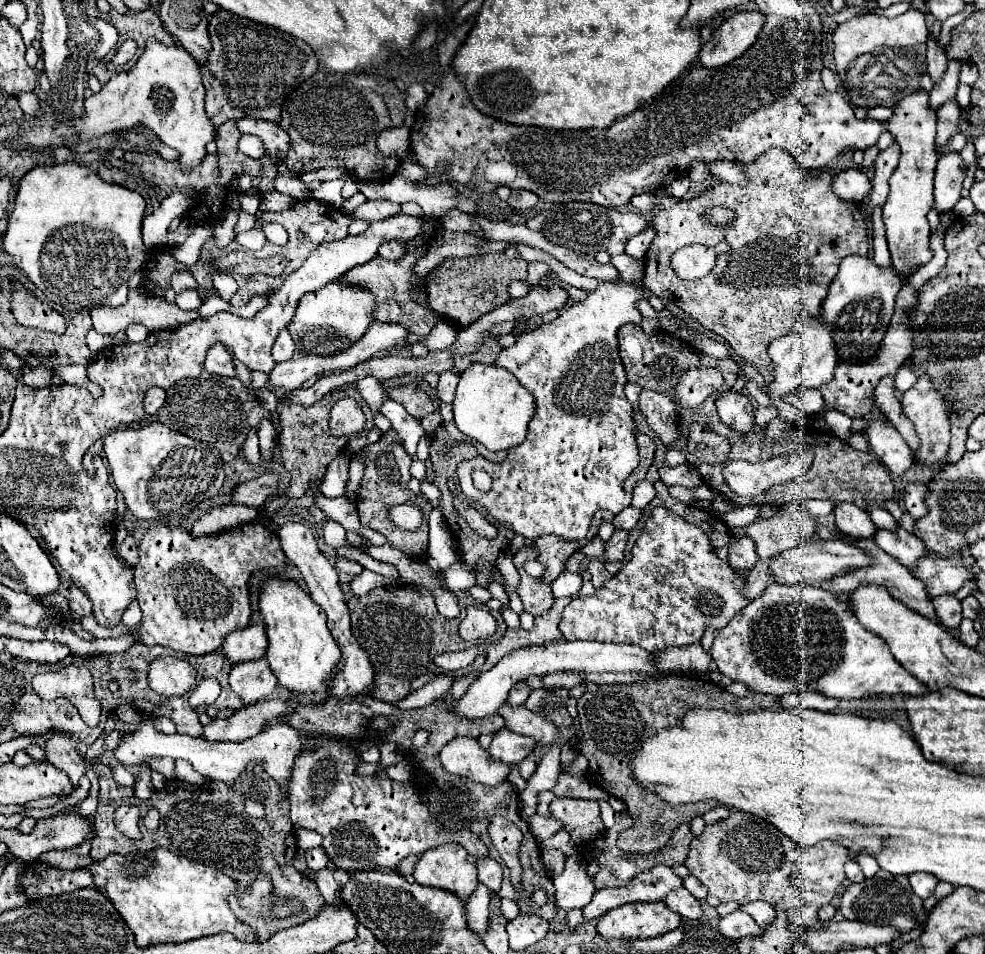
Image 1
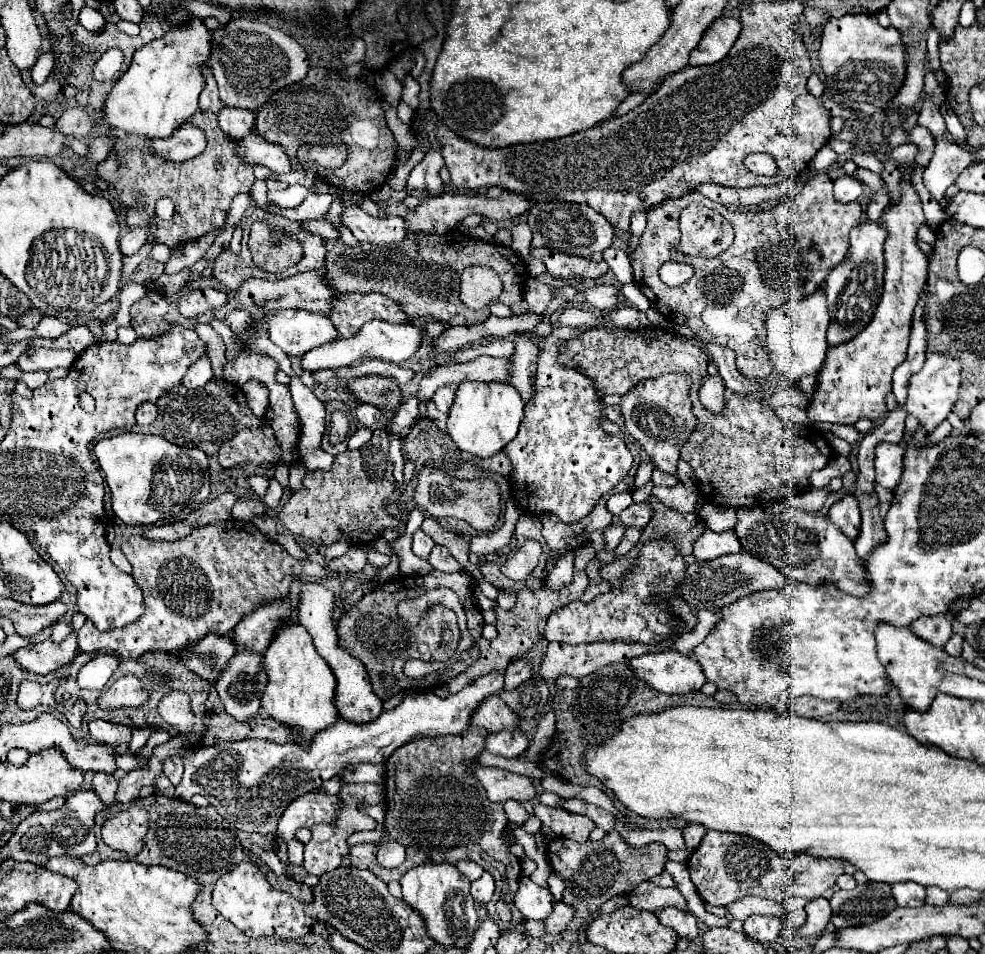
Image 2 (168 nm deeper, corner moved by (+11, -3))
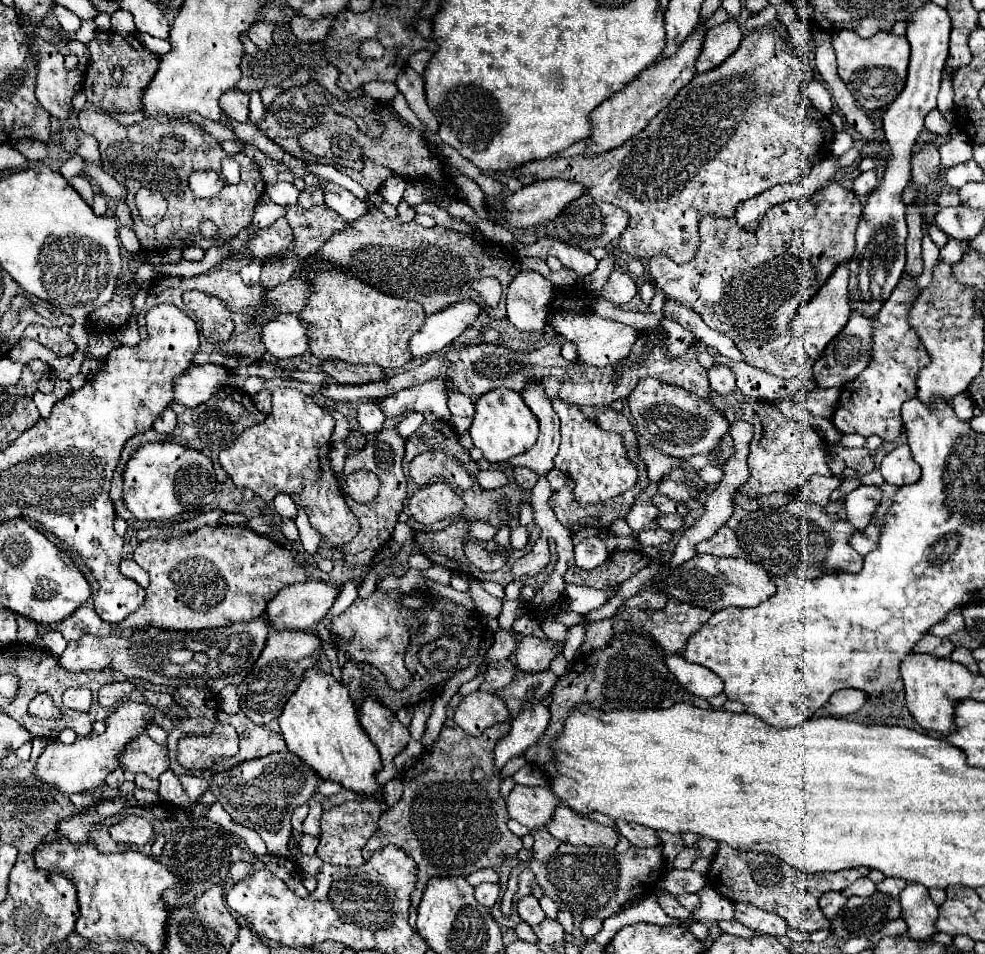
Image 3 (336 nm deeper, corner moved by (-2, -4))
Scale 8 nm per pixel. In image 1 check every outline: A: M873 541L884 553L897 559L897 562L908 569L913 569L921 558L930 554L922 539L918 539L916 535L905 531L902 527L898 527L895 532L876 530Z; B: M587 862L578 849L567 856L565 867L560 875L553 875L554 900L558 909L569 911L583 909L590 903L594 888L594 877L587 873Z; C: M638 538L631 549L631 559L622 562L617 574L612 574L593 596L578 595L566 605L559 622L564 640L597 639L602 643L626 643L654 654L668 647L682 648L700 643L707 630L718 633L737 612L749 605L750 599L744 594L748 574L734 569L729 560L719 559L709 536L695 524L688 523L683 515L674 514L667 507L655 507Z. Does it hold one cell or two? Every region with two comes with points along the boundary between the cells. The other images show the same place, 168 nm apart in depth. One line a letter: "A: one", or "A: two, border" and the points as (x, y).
A: one
B: one
C: one

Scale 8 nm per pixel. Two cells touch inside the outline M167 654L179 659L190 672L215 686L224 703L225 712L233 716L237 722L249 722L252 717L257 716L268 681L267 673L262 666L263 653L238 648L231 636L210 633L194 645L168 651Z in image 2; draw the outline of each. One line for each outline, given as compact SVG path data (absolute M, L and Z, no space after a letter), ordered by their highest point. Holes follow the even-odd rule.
M210 633L196 642L167 654L179 659L190 672L216 686L219 676L236 654L238 647L231 636Z
M238 648L236 654L227 663L222 675L216 683L216 690L224 703L225 712L233 716L237 722L249 722L261 707L263 691L267 686L267 673L262 666L263 653L255 653L250 649Z

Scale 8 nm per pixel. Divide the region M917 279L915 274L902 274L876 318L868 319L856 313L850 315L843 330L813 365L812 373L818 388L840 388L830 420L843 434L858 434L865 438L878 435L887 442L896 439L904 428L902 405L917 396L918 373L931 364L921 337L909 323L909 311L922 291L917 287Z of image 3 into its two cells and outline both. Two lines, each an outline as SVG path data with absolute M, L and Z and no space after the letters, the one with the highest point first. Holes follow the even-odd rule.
M902 274L898 285L874 318L872 353L867 367L840 388L839 399L830 420L843 434L858 434L865 438L878 435L887 442L896 439L904 428L902 405L917 396L918 373L931 364L931 357L921 337L909 323L909 311L922 291L917 287L917 279L915 274Z
M861 314L850 315L843 330L827 345L823 355L813 365L813 376L818 388L841 388L846 381L853 380L867 367L872 353L872 327L874 319Z

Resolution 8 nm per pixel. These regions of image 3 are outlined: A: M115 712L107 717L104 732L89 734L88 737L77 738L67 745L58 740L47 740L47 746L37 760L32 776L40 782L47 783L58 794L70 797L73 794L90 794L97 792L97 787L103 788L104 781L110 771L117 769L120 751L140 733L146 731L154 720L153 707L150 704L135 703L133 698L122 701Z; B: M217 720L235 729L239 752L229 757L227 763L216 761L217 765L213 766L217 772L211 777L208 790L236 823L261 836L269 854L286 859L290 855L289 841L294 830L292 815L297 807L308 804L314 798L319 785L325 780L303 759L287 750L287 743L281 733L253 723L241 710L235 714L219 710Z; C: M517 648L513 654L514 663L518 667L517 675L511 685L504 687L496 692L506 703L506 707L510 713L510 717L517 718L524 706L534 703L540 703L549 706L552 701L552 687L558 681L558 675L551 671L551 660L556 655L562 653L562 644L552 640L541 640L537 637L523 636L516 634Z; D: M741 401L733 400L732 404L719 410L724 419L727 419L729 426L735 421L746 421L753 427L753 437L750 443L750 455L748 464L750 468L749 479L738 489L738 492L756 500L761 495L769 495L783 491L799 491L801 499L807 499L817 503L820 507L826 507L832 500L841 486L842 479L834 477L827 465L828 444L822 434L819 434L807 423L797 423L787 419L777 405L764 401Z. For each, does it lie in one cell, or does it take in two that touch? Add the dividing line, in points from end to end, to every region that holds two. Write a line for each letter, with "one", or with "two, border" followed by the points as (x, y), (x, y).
A: one
B: two, border (287, 750), (273, 751), (253, 758), (247, 758), (230, 768), (217, 772)
C: two, border (550, 668), (537, 672), (518, 670)
D: two, border (831, 475), (815, 474), (800, 488)

